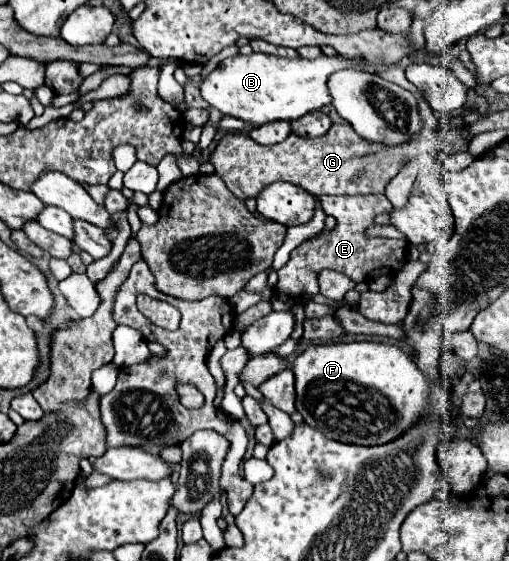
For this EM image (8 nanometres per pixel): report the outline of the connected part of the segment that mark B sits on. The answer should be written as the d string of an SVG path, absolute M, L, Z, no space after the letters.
M253 52L251 56L237 54L233 58L223 60L217 70L213 70L209 76L201 80L199 90L201 90L201 96L213 108L221 110L227 116L245 120L253 126L261 126L261 124L275 122L275 120L293 122L305 116L307 112L315 112L331 104L327 80L333 72L349 68L349 62L359 62L365 66L365 72L379 74L377 64L365 58L347 58L341 54L325 56L323 54L315 60L303 60L303 58L279 58L279 56Z

